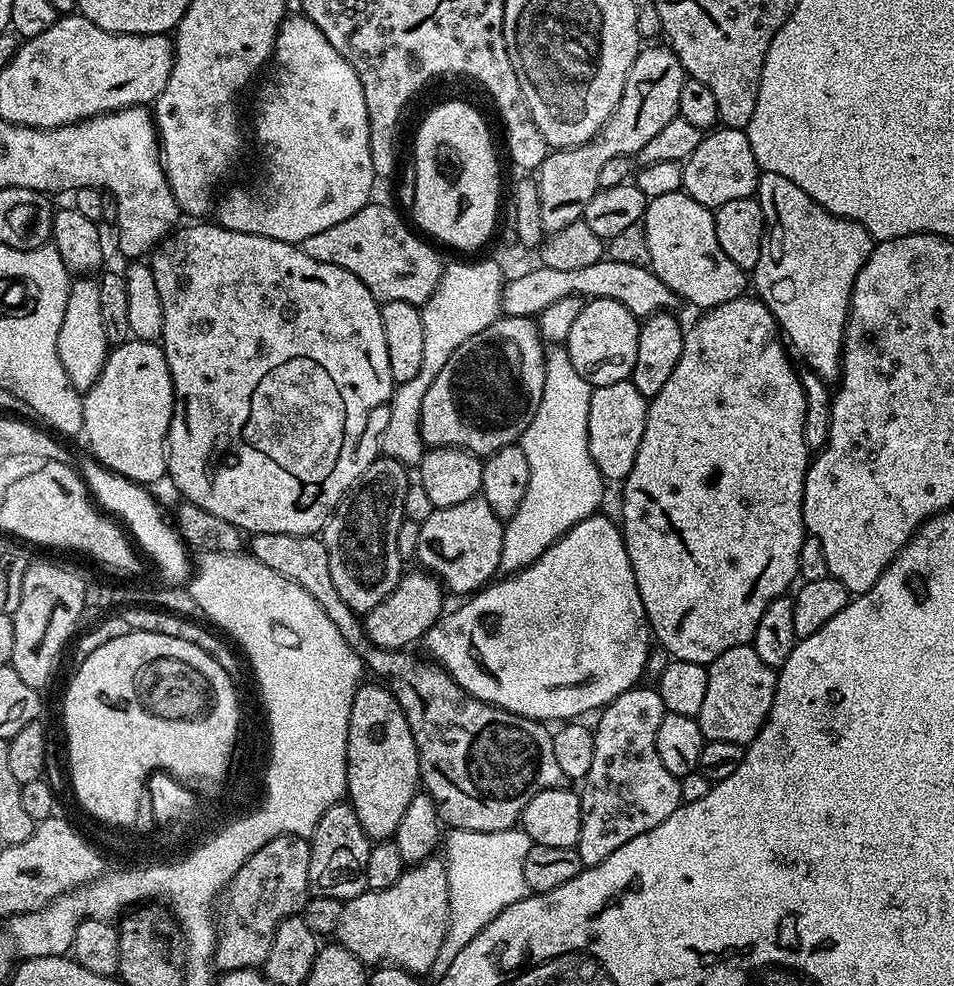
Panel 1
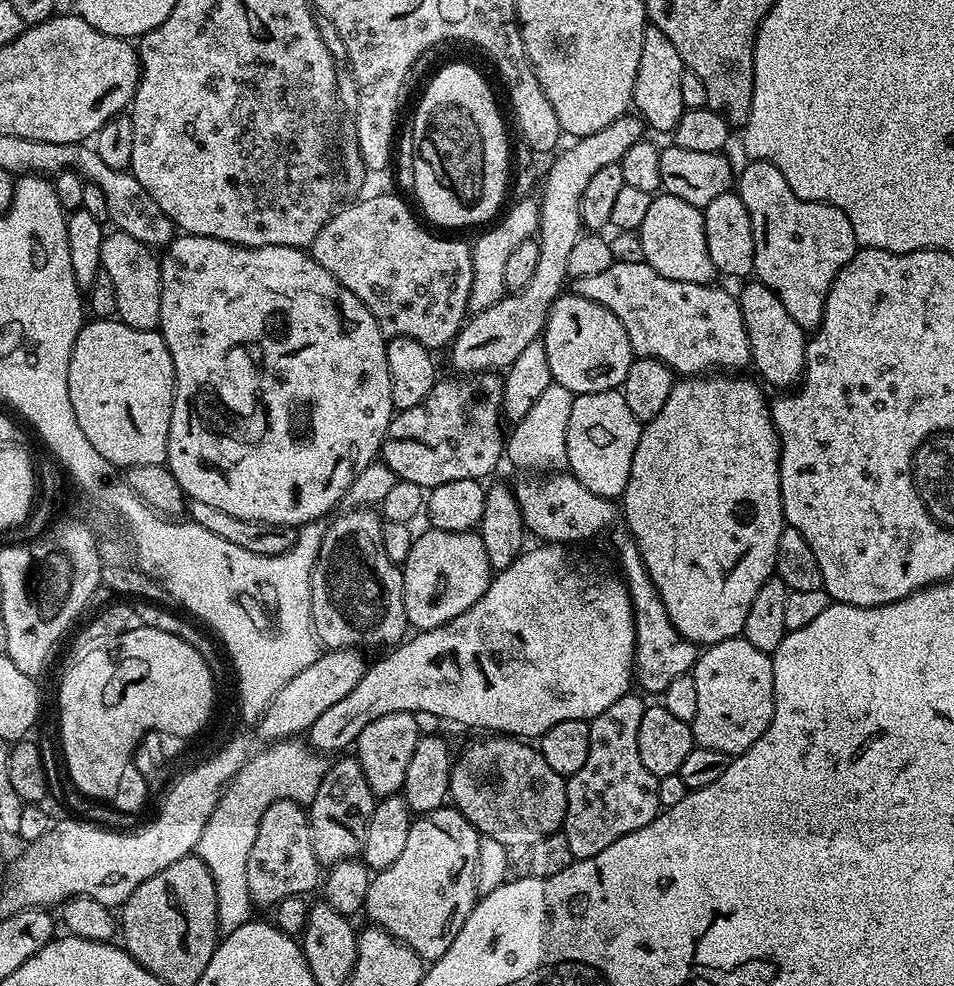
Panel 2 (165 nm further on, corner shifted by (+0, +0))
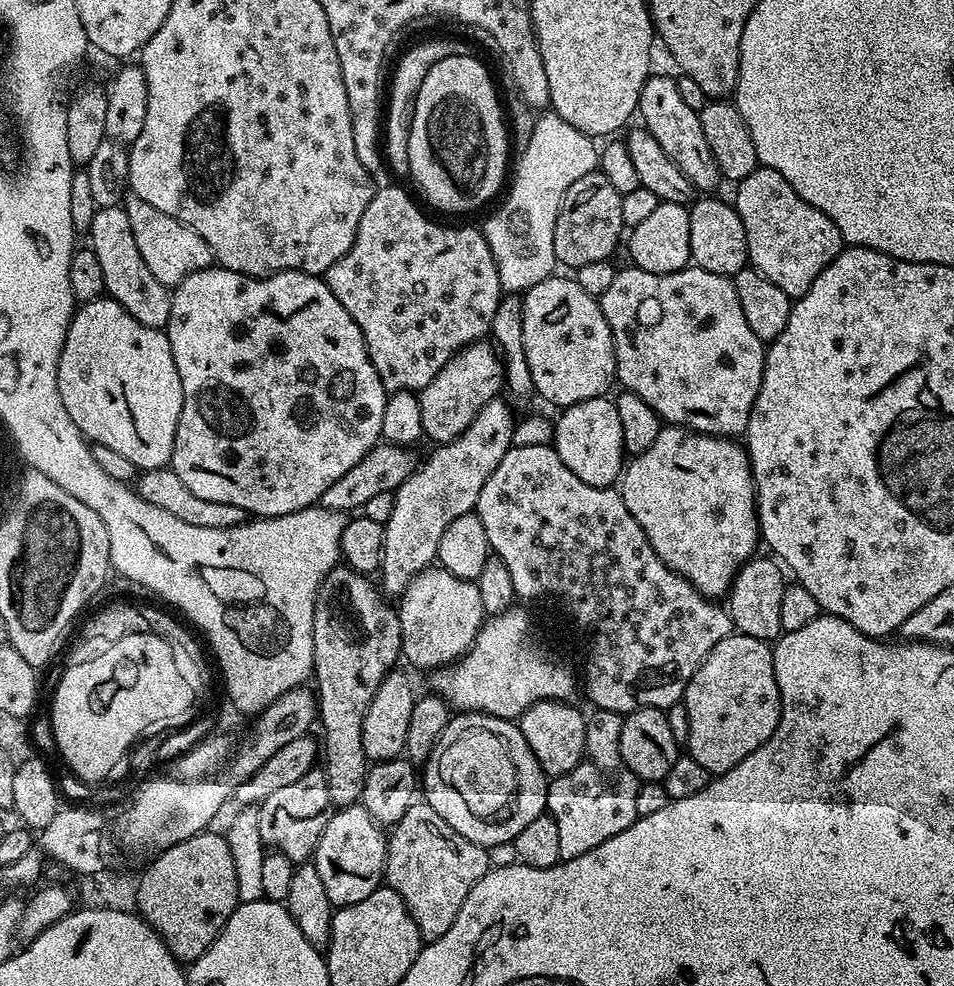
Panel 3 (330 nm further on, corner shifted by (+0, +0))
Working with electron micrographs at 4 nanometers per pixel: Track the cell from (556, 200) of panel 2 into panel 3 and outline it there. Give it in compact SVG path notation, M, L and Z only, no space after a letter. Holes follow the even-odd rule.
M491 343L467 344L461 352L455 352L450 362L434 374L431 382L419 389L424 436L432 439L436 446L448 444L461 436L470 422L478 418L478 410L501 395L503 381L504 365L499 351Z

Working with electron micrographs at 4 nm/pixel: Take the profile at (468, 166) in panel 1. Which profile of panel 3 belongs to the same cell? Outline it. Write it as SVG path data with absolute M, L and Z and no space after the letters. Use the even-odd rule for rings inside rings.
M469 54L459 56L447 56L442 58L442 62L434 62L422 78L422 86L416 95L416 105L412 107L412 125L410 126L410 138L408 139L408 171L411 179L416 179L418 187L424 191L424 196L436 208L441 208L444 212L472 212L475 208L480 208L496 191L500 188L500 183L504 180L504 167L508 164L508 154L510 155L510 135L506 127L506 116L502 111L502 100L498 95L498 88L492 85L492 76L488 73L488 68L480 60L475 60Z

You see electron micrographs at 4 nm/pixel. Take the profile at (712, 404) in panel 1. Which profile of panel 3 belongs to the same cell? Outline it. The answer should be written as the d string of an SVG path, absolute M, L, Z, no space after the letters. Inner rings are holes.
M664 426L650 450L627 461L618 481L622 502L634 514L634 522L642 526L650 546L654 546L654 554L709 598L727 597L736 571L752 559L756 544L761 543L752 467L745 445L736 443L740 442L723 436L707 436L683 426Z

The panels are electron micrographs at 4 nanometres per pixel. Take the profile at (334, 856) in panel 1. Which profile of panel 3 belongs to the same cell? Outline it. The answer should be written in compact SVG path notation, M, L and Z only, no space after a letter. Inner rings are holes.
M337 566L330 569L324 575L324 580L320 583L320 592L316 596L316 605L314 606L314 662L312 663L312 670L314 673L314 695L316 697L316 707L318 709L318 724L324 727L324 744L322 740L322 771L326 782L328 783L328 790L333 805L336 808L346 808L349 804L355 804L359 801L362 794L362 786L364 779L370 767L370 761L366 750L362 750L362 722L366 718L366 710L370 706L370 702L374 698L374 694L378 690L378 686L388 676L389 672L397 667L396 659L401 659L402 653L400 650L400 617L397 609L392 608L387 604L389 601L386 599L385 593L381 591L375 583L372 584L367 575L362 572L356 572L353 568L347 566Z

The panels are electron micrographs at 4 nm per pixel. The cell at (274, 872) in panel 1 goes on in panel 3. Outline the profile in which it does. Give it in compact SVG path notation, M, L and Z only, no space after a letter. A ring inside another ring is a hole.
M319 767L312 768L298 782L290 786L282 786L282 790L274 790L270 798L258 805L256 830L261 845L265 849L281 852L292 860L293 865L311 861L316 855L318 838L322 838L322 830L326 830L328 817L332 815L334 805L330 798L328 783Z

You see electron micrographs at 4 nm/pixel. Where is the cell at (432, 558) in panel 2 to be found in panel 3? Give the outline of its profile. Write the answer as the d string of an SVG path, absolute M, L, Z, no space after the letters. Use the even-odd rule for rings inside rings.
M433 566L430 568L425 568L424 571L419 572L415 578L410 582L410 586L404 591L404 595L399 597L398 600L398 615L400 617L400 650L403 659L409 660L416 668L428 668L427 670L439 670L457 660L472 647L473 642L476 640L477 634L480 632L480 628L484 625L486 619L486 613L484 607L482 606L482 598L478 595L478 586L475 582L470 580L463 580L458 578L454 574L450 574L442 567Z

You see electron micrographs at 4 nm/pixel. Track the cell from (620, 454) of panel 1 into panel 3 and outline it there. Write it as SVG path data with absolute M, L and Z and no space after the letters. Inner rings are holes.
M607 395L590 398L586 402L571 404L559 415L554 420L554 447L558 458L562 458L582 482L599 488L613 487L626 467L622 422L618 419L615 399Z

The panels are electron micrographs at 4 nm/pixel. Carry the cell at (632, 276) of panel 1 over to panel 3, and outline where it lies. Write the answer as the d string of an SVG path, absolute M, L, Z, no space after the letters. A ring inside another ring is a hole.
M695 266L670 274L650 274L646 270L634 267L617 272L614 282L610 282L610 286L606 289L606 294L602 294L598 299L602 314L612 331L612 341L616 347L616 380L621 384L619 387L623 391L638 394L638 398L642 398L642 402L646 402L650 410L658 413L661 421L668 426L683 426L707 436L725 438L739 437L739 432L741 435L747 429L754 398L758 398L758 390L762 386L766 344L758 338L758 334L754 334L754 330L750 330L750 325L746 323L746 314L742 314L742 302L738 302L738 290L734 290L729 277L710 274L710 270L702 270Z

